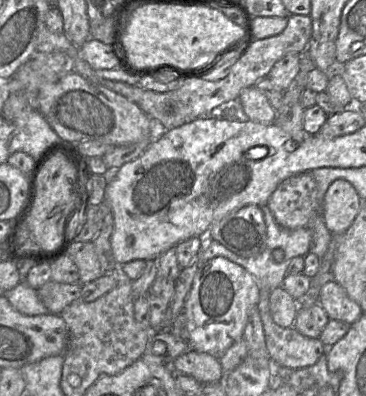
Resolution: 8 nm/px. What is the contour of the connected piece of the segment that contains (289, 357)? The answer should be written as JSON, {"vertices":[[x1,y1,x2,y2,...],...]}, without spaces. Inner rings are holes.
{"vertices":[[261,289,258,302,269,359,273,366,302,369,313,366,326,353,319,338,309,338,295,328,282,328,272,317,269,298,271,289]]}

